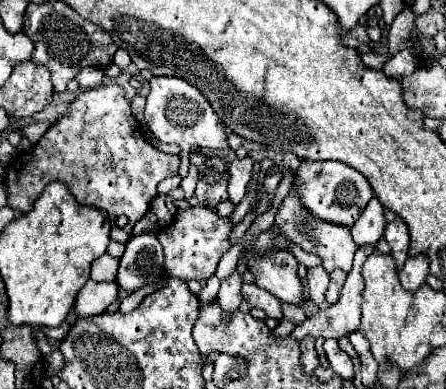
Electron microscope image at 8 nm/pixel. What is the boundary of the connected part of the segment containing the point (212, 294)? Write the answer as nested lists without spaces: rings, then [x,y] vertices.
[[[211,276],[211,278],[205,282],[205,286],[201,288],[201,292],[199,292],[201,304],[213,304],[215,298],[217,298],[217,290],[219,290],[219,278],[217,278],[217,276]]]

